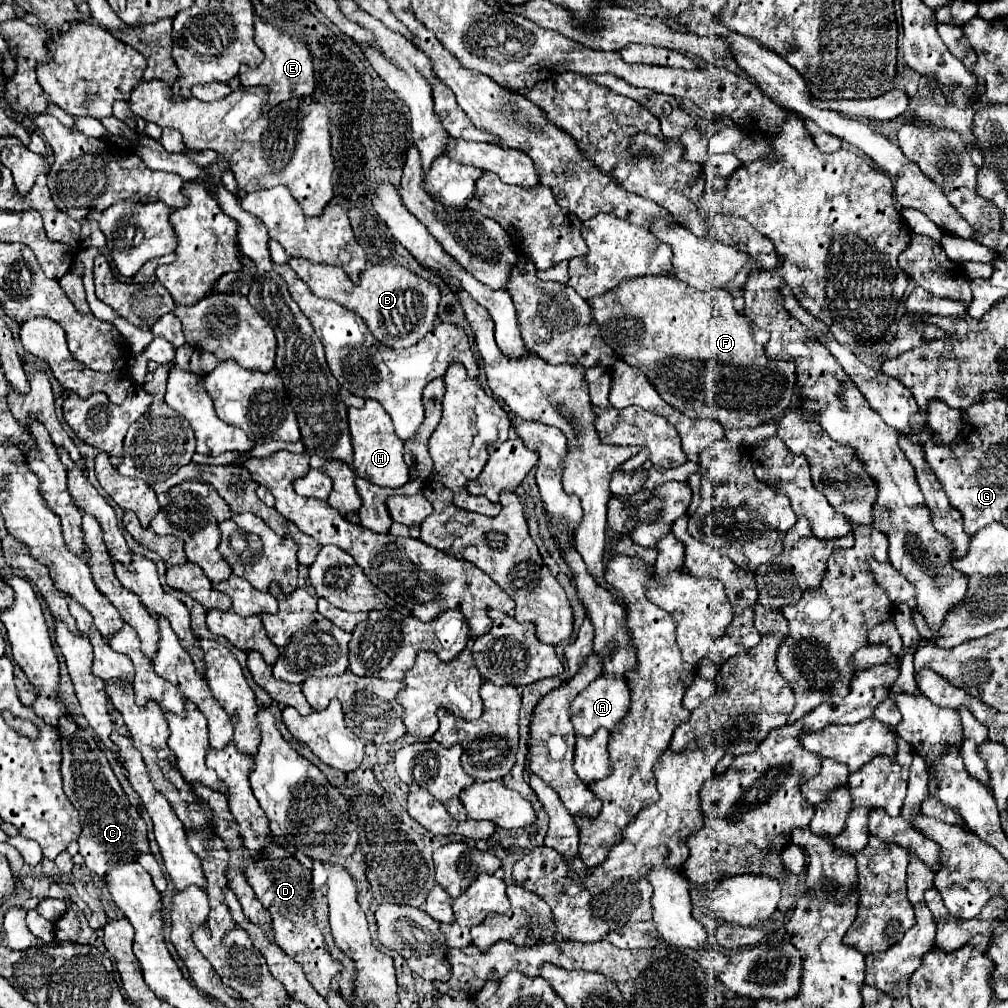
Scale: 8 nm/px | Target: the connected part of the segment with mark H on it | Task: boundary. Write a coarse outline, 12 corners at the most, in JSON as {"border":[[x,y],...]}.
{"border":[[377,400],[349,408],[355,472],[387,488],[409,482],[403,442]]}

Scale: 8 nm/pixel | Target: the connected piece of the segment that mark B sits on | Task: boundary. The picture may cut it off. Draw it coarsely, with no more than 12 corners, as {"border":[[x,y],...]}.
{"border":[[291,258],[315,296],[365,320],[389,348],[433,328],[439,288],[401,266],[357,284],[339,266]]}

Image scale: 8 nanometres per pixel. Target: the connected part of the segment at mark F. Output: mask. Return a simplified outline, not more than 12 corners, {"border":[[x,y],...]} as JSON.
{"border":[[641,276],[595,298],[601,336],[659,396],[725,428],[779,420],[727,290]]}

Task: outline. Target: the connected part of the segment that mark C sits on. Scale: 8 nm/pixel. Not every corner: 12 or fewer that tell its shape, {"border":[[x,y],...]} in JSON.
{"border":[[59,718],[61,776],[79,854],[105,878],[149,852],[147,826],[107,756]]}

